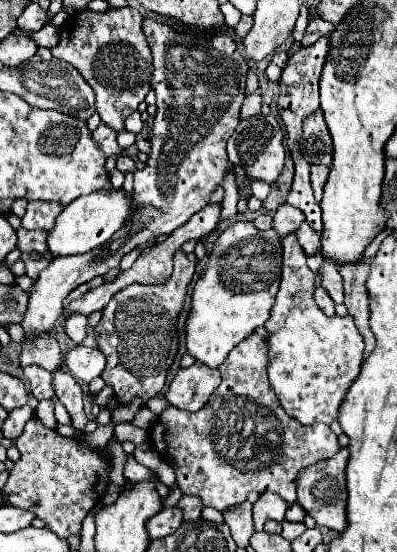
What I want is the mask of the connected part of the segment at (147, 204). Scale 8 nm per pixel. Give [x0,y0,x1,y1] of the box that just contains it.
[21,18,247,336]

